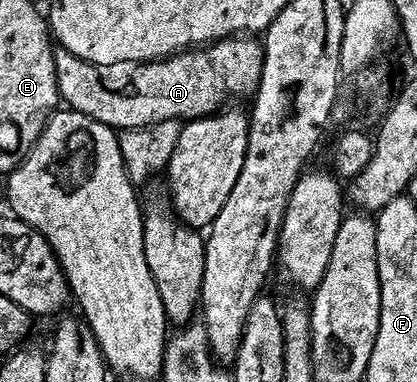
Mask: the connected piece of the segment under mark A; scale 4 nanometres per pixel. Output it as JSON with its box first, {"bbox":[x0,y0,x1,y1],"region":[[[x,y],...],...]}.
{"bbox":[53,34,265,130],"region":[[[238,34],[228,40],[218,40],[196,50],[177,52],[160,60],[147,60],[136,64],[92,64],[67,49],[57,46],[53,49],[55,74],[57,75],[57,95],[65,100],[74,112],[82,112],[114,130],[126,128],[146,128],[164,120],[188,122],[200,116],[212,116],[232,96],[252,97],[261,81],[265,50],[260,39],[249,34]]]}

